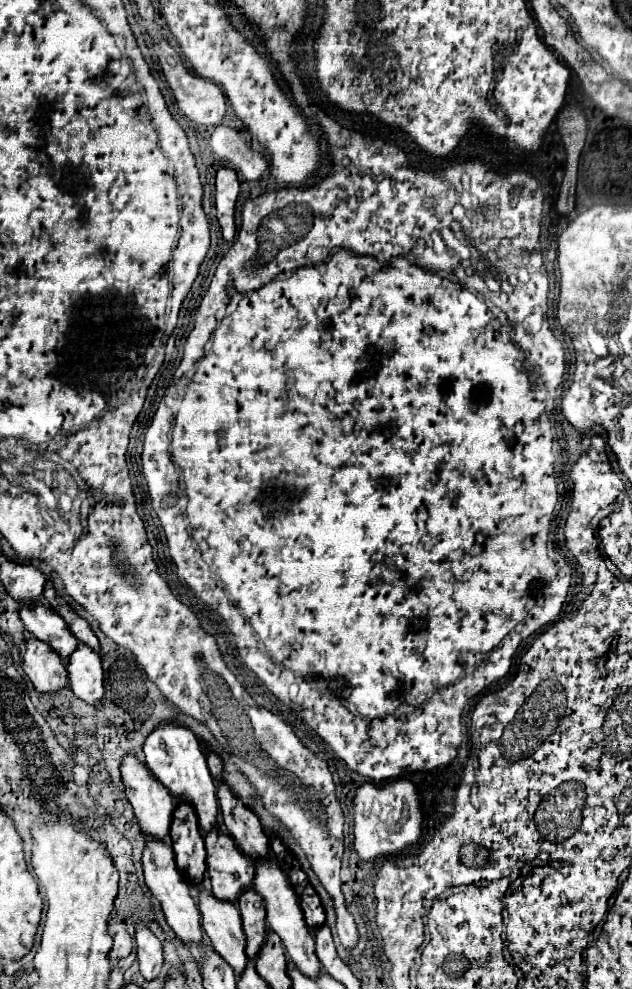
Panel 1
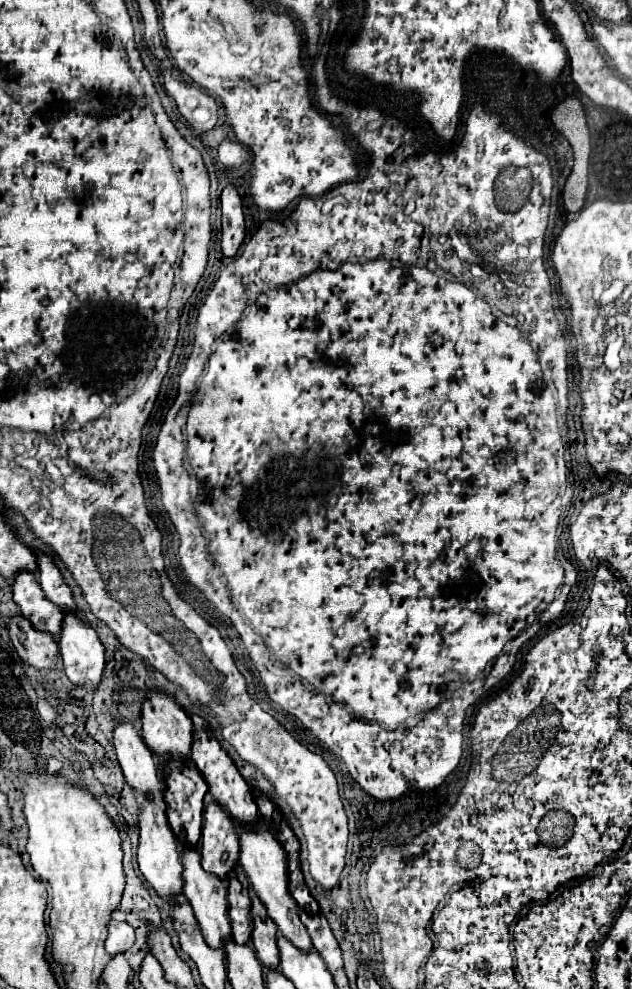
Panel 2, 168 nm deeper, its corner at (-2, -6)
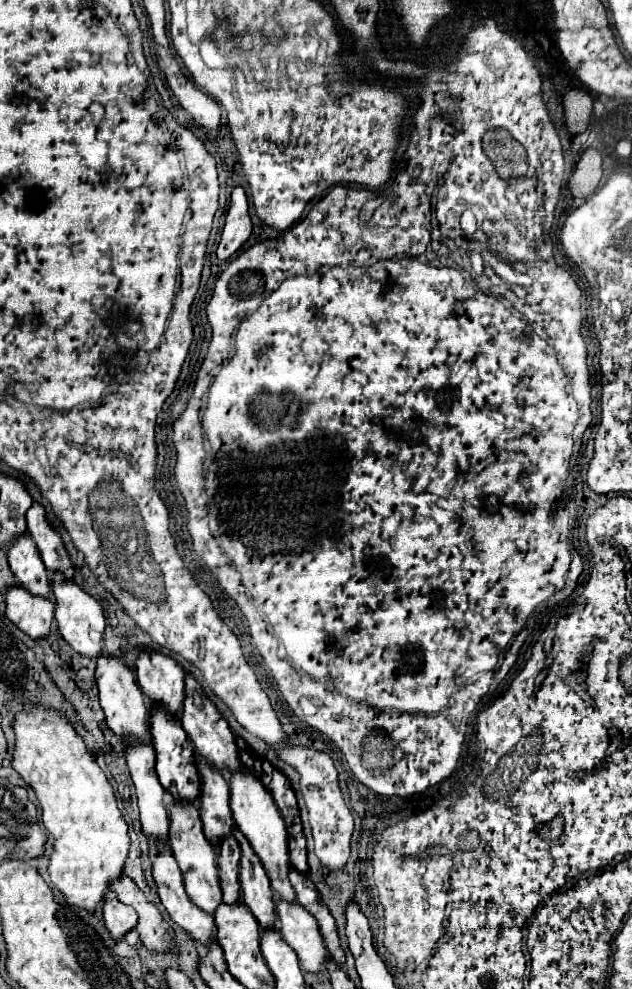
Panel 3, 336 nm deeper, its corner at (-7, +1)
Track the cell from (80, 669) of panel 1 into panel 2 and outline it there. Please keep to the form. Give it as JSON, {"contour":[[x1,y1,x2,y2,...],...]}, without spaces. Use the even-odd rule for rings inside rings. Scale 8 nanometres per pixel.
{"contour":[[66,614,60,634,60,654,70,682,84,690,96,690,104,672,104,646,98,634,78,616]]}

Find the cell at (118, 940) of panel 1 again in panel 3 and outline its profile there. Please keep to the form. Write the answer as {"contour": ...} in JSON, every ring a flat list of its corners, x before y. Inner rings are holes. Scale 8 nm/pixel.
{"contour":[[111,891,105,895,101,909,103,909,105,925,111,931,111,937,115,937,115,939,121,939,129,929,133,929,137,925,135,911,129,905,115,899,115,895,111,895]]}

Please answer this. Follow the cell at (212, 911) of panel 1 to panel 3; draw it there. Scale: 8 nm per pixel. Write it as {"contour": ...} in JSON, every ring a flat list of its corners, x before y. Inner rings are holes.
{"contour":[[173,801,169,803,169,845,173,849,173,857,179,863,179,869,183,873,183,885,187,891,187,897,201,907,205,913,215,913,215,907,221,903,221,891,219,891,219,873,215,867,215,847,213,843,203,835,203,825,199,817,199,805,195,801]]}

